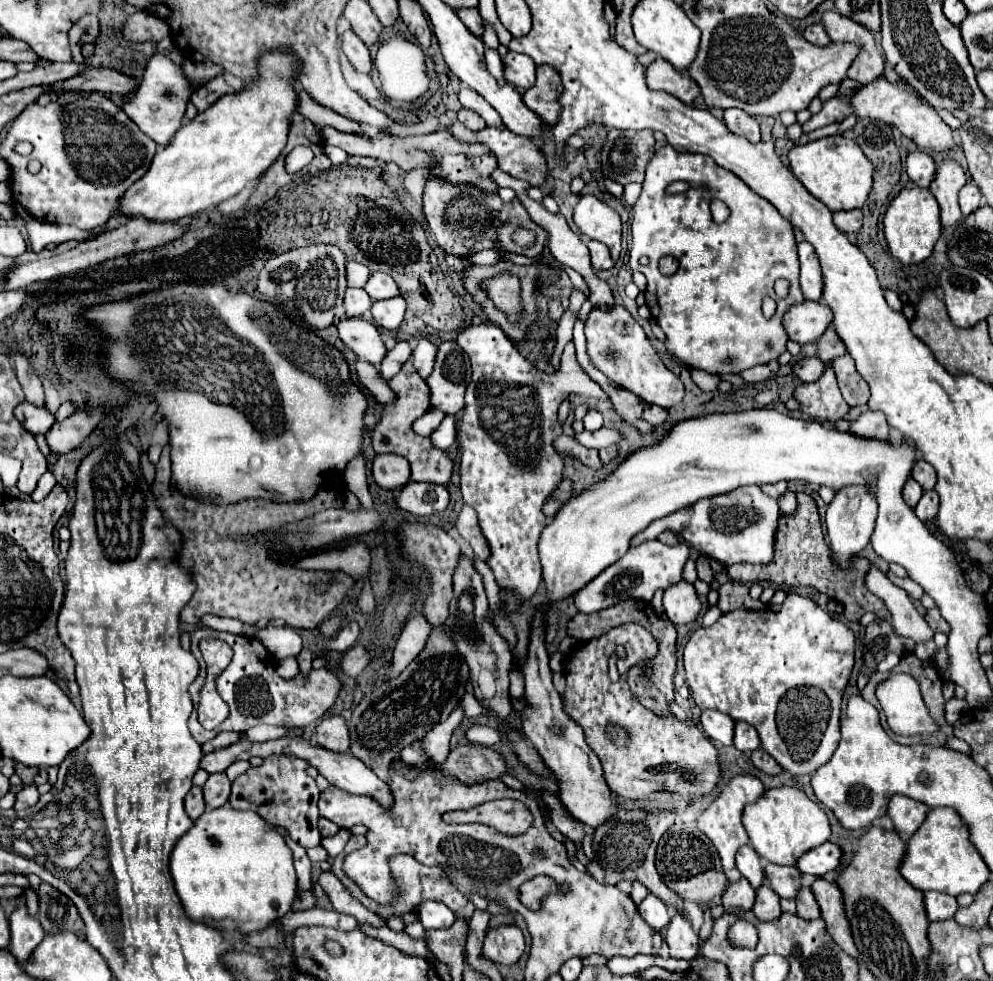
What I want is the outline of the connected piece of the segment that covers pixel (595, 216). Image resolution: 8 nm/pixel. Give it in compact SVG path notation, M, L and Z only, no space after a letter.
M581 195L573 221L585 237L605 243L613 261L617 261L621 253L621 217L613 207L595 195Z

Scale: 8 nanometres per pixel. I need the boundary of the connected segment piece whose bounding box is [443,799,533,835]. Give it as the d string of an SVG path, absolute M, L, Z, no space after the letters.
M497 799L481 803L467 811L445 813L443 821L475 821L483 825L503 825L503 829L517 829L517 833L527 833L533 823L529 809L515 799Z

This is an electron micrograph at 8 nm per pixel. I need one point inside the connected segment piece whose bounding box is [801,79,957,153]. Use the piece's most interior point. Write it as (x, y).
(897, 104)

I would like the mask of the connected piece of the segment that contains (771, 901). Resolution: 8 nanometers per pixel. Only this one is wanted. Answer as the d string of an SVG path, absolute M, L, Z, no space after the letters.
M763 885L761 889L757 889L757 899L755 899L753 913L761 921L777 921L777 917L781 917L779 897L777 897L777 893L771 887Z

